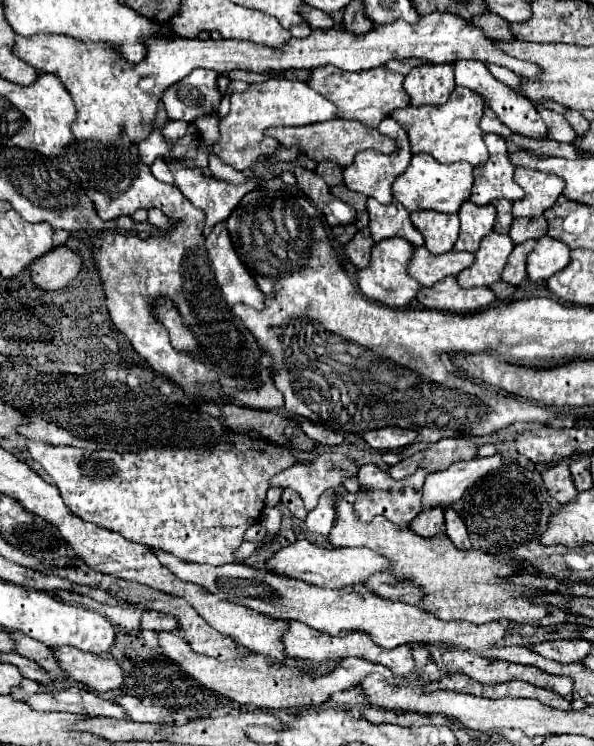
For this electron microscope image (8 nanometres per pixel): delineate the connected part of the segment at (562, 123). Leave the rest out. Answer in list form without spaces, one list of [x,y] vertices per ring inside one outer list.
[[[537,106],[537,110],[539,110],[543,122],[547,124],[547,138],[549,140],[575,142],[577,134],[573,132],[573,128],[569,126],[569,122],[561,114],[557,114],[557,112],[549,110],[549,108],[543,108],[543,106]]]

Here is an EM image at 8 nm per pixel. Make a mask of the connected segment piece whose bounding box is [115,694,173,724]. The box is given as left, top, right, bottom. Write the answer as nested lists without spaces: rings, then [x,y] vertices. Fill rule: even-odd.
[[[117,696],[115,698],[125,712],[129,714],[129,718],[133,722],[157,722],[157,724],[171,724],[173,722],[173,714],[167,708],[161,706],[143,706],[143,702],[135,696]]]

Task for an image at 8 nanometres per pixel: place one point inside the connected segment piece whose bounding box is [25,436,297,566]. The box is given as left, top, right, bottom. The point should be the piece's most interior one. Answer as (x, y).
(195, 504)

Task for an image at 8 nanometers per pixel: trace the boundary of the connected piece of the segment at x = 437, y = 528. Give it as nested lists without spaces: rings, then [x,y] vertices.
[[[429,508],[425,512],[419,512],[419,516],[409,524],[409,528],[423,538],[445,534],[443,508]]]

